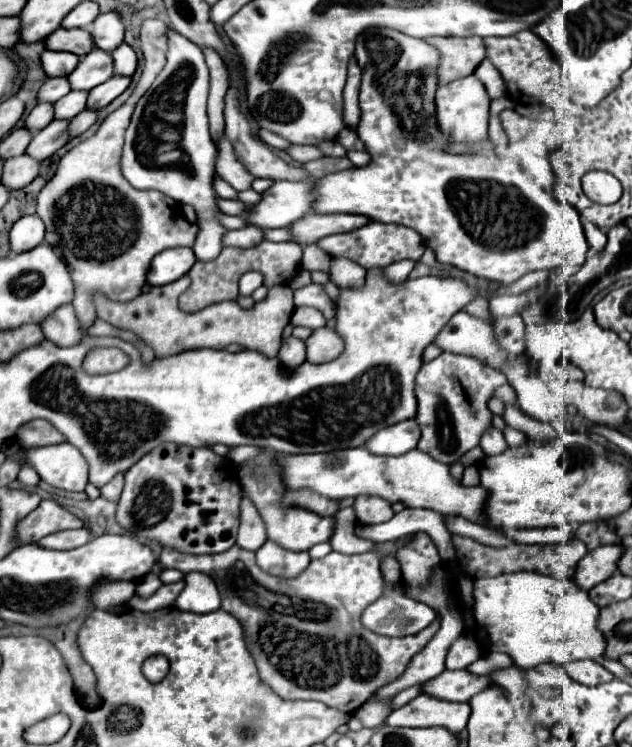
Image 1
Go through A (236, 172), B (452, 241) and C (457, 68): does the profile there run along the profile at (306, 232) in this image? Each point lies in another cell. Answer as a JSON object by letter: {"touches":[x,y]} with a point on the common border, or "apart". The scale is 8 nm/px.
{"A":"apart","B":{"touches":[341,213]},"C":"apart"}

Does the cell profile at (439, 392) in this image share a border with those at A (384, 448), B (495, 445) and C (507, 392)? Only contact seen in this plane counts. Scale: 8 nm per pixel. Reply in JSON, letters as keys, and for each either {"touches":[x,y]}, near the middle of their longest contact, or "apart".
{"A":{"touches":[419,432]},"B":{"touches":[482,435]},"C":{"touches":[497,387]}}

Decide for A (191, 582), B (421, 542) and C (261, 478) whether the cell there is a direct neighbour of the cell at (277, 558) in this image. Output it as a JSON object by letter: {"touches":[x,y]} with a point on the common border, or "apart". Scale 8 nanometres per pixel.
{"A":"apart","B":{"touches":[275,575]},"C":{"touches":[284,548]}}

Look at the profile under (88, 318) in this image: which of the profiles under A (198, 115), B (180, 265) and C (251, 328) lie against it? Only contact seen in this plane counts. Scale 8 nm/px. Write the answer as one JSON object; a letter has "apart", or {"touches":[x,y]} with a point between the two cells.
{"A":{"touches":[128,126]},"B":{"touches":[159,253]},"C":{"touches":[110,299]}}

